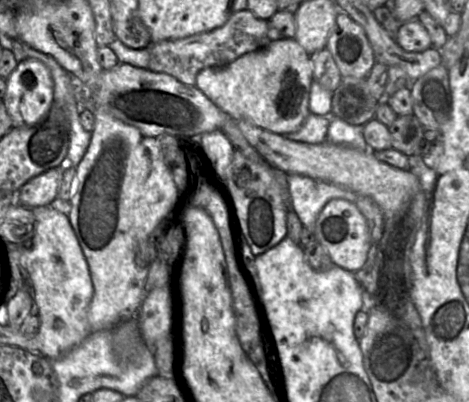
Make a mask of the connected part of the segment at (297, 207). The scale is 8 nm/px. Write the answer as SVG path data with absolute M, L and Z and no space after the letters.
M297 174L287 175L290 208L314 235L317 217L330 200L345 199L352 203L357 200L358 194L342 186Z

